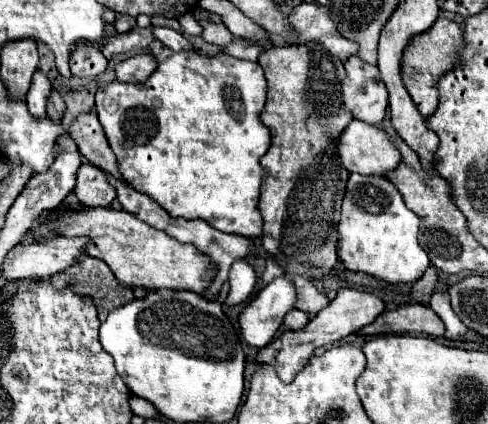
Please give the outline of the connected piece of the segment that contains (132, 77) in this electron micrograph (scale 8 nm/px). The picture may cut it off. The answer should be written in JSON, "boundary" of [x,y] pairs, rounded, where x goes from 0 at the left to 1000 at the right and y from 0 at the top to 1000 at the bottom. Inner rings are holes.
{"boundary":[[[285,127],[236,151],[236,179],[244,193],[297,193],[318,160],[322,146],[309,127]]]}

